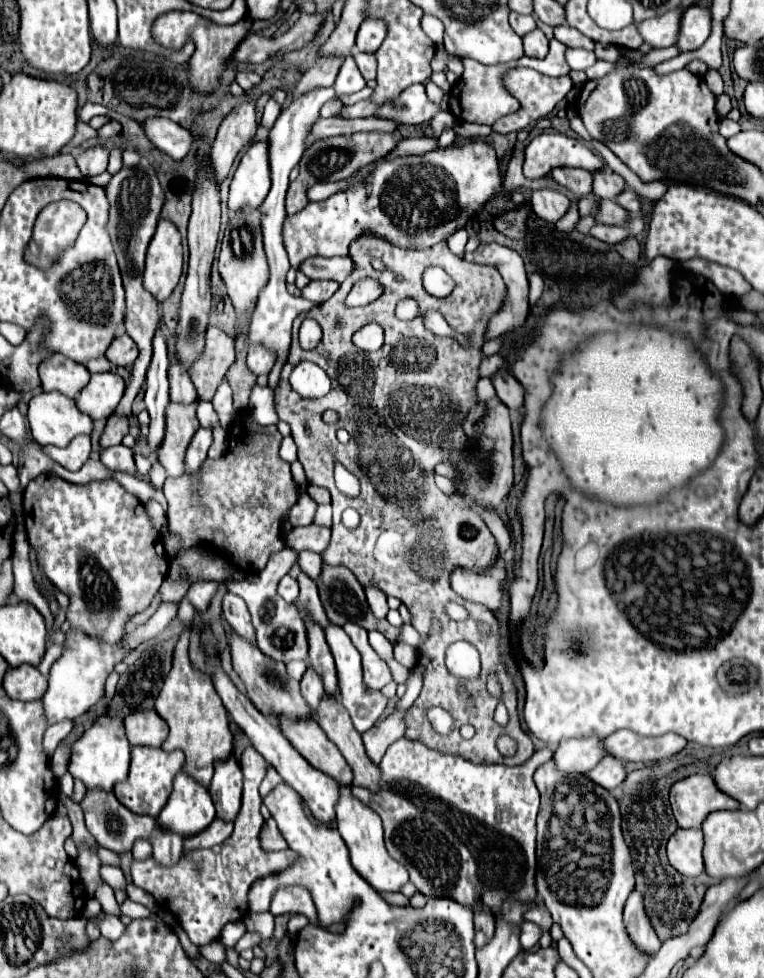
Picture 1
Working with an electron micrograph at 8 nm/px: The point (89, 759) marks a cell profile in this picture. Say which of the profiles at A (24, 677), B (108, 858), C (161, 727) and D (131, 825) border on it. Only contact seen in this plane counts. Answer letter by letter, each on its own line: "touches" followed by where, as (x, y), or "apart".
A: apart
B: apart
C: touches (125, 733)
D: touches (101, 789)

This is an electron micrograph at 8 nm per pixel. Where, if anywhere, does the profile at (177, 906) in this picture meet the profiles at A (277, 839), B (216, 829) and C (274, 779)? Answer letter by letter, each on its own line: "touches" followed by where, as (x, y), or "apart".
A: touches (261, 844)
B: touches (221, 842)
C: touches (262, 781)

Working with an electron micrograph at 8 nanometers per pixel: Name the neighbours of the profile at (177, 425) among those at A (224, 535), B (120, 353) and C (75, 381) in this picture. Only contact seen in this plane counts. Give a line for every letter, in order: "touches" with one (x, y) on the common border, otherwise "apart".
A: touches (175, 476)
B: apart
C: apart

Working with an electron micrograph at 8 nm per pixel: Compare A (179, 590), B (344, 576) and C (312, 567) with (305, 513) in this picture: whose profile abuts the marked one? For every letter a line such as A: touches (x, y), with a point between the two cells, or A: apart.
A: apart
B: apart
C: apart

